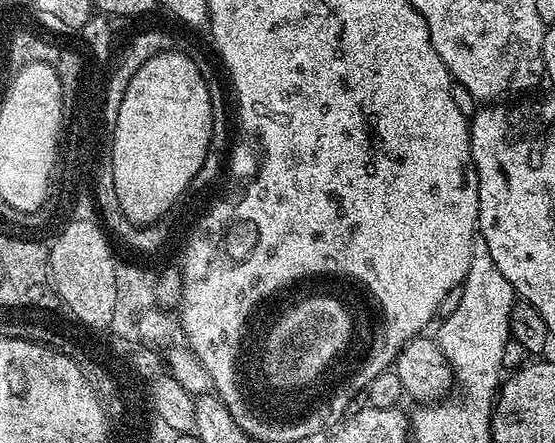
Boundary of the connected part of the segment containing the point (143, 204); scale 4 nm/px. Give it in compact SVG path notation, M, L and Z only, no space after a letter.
M172 48L161 52L157 56L153 56L149 60L145 60L145 64L141 64L141 68L137 68L137 72L133 76L133 80L129 80L129 88L125 88L125 96L121 101L120 114L117 116L115 131L111 138L111 160L112 160L112 180L116 186L117 199L121 204L121 211L128 217L131 224L135 227L150 227L170 212L171 208L167 202L171 202L175 198L175 194L183 194L186 192L186 186L192 185L193 179L197 176L199 166L205 164L205 156L208 143L209 133L209 109L207 86L205 80L199 75L197 64L191 58L190 53L182 54L178 48Z

